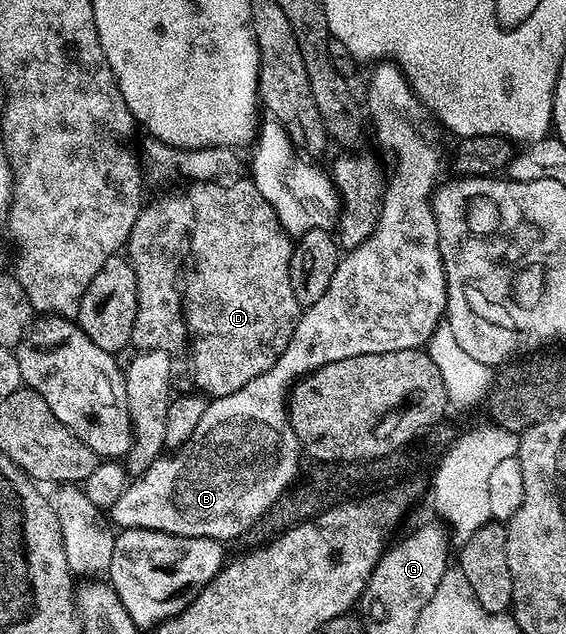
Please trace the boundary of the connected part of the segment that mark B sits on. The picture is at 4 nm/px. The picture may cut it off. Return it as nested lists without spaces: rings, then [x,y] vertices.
[[[286,353],[262,375],[257,375],[248,382],[246,386],[242,386],[240,390],[234,391],[232,394],[213,397],[207,403],[206,409],[202,411],[200,422],[196,422],[196,430],[190,432],[190,436],[183,444],[177,445],[173,449],[174,452],[158,456],[152,466],[148,466],[148,470],[137,473],[127,483],[124,494],[120,494],[120,498],[116,498],[116,502],[108,510],[108,516],[118,523],[119,529],[124,528],[143,528],[144,530],[156,530],[157,532],[167,532],[168,534],[176,534],[177,536],[203,536],[204,538],[212,538],[213,540],[221,540],[228,542],[230,538],[236,538],[240,534],[245,535],[256,521],[263,519],[281,498],[282,494],[289,491],[291,487],[290,478],[294,471],[298,468],[298,456],[300,457],[300,445],[295,436],[295,432],[291,428],[288,410],[289,390],[293,384],[308,373],[312,372],[309,368],[294,368],[294,360],[286,360]]]

